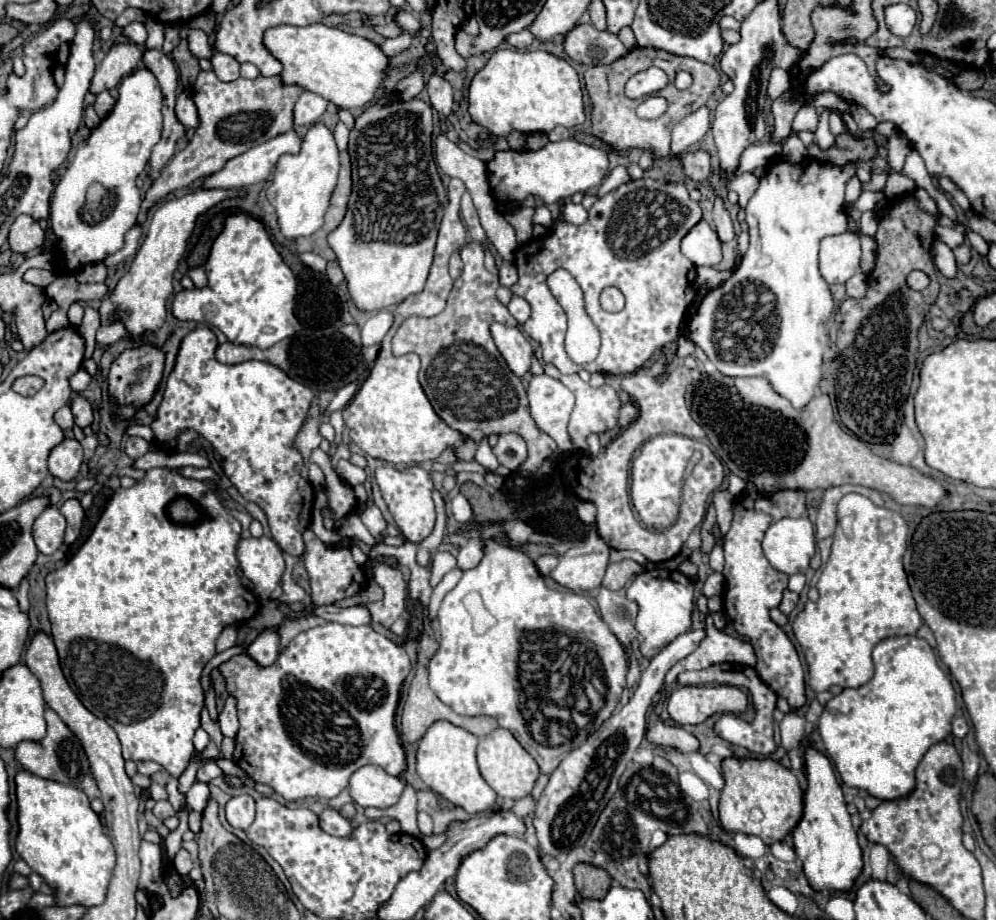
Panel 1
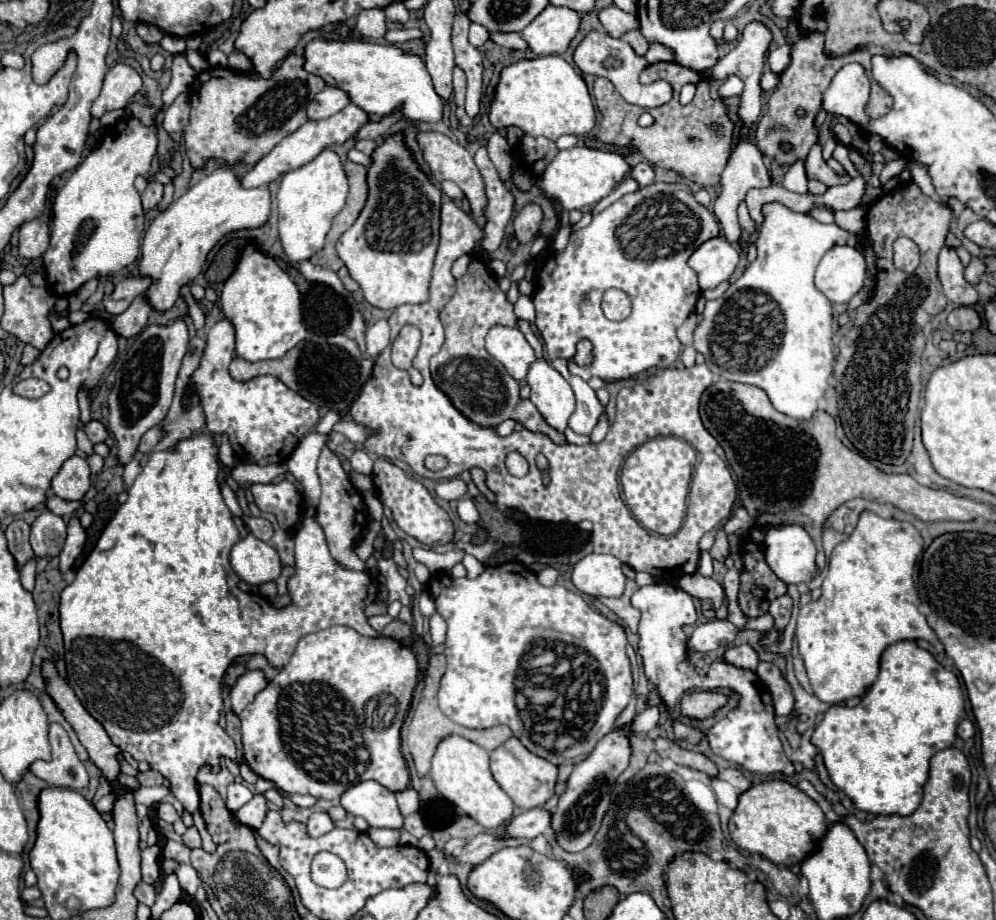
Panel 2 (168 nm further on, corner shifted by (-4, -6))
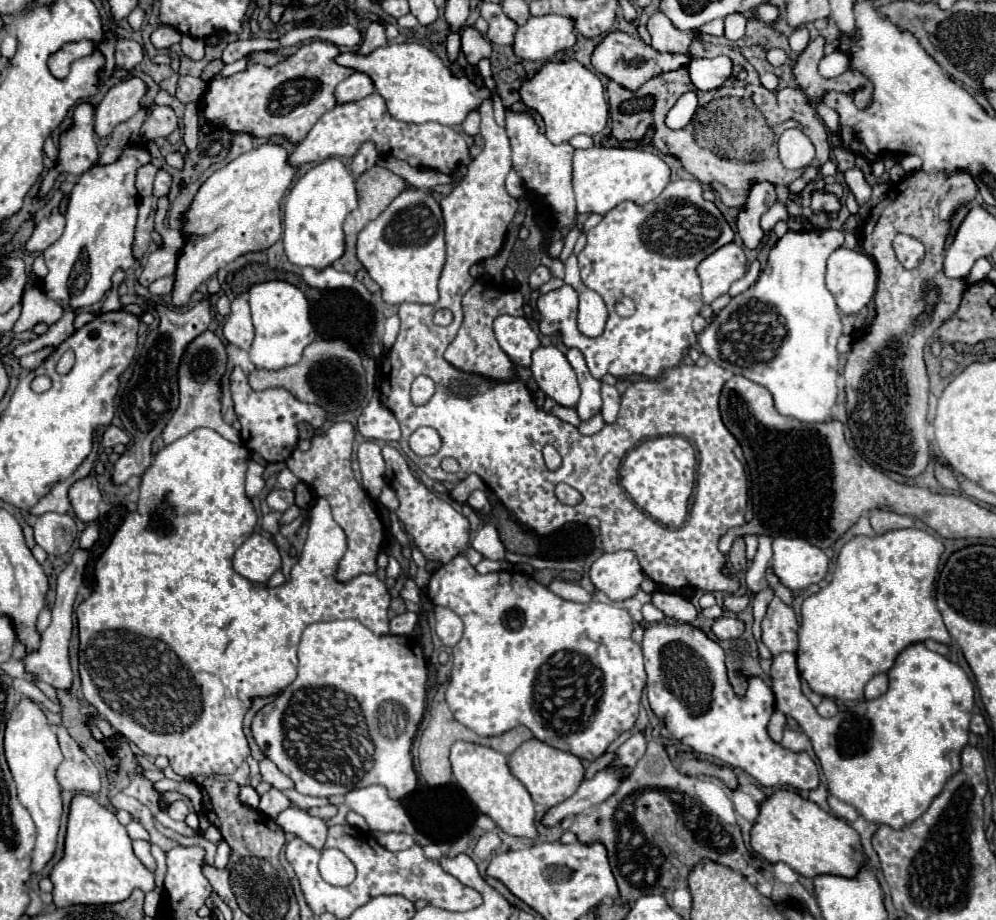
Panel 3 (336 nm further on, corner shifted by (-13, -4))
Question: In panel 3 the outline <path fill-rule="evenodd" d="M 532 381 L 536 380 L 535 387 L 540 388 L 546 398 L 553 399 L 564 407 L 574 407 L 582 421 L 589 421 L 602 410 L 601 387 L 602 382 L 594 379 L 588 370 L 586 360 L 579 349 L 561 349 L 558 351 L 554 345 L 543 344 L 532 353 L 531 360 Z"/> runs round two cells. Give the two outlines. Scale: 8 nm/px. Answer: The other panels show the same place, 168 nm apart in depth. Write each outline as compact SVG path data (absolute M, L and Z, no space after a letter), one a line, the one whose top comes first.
M543 344L532 353L531 360L531 374L532 381L536 380L535 387L540 388L545 394L546 398L553 399L559 405L564 407L576 407L579 401L579 395L581 395L580 386L578 384L577 375L570 365L568 359L565 357L565 351L561 349L558 351L554 345Z
M565 349L565 357L576 372L581 390L578 404L575 407L576 412L582 421L589 421L602 410L601 387L603 383L592 377L579 349Z

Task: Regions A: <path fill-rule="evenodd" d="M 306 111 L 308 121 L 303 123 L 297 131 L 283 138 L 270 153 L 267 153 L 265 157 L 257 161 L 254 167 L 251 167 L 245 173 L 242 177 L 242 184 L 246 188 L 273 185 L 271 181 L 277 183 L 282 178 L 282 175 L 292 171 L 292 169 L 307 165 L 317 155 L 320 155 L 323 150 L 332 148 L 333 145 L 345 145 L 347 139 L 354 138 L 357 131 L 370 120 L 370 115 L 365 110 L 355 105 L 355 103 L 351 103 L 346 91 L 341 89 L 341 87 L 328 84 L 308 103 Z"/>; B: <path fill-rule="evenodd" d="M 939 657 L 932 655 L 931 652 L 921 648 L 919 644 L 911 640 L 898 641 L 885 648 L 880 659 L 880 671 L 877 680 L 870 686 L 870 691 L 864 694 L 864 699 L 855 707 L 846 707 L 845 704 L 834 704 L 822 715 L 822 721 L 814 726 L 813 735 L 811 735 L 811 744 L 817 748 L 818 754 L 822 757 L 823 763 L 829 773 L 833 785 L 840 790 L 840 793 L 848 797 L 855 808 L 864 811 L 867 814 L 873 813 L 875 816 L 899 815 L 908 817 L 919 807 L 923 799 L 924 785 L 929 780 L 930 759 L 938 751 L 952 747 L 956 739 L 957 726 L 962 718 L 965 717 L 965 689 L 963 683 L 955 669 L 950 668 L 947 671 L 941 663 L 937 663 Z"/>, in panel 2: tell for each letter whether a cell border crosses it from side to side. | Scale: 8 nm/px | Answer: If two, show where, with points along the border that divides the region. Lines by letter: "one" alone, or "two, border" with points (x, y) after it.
A: two, border (350, 103), (329, 116), (308, 120)
B: one

